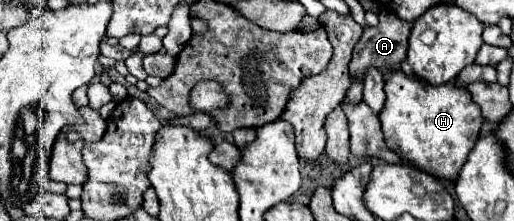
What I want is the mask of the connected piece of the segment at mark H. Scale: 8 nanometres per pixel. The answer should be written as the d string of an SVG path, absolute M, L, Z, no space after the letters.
M389 70L383 74L385 80L385 104L383 110L379 112L379 120L383 124L383 134L387 146L401 158L407 160L409 164L437 176L449 182L455 182L459 176L461 166L465 164L469 152L473 150L479 132L483 128L485 118L481 116L481 108L471 100L471 94L467 88L457 88L457 84L441 84L441 86L431 86L425 84L417 76L407 76L403 70Z

